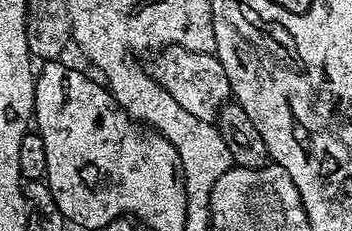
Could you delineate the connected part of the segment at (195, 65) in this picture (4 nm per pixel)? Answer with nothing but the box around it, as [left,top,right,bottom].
[151,44,231,121]

